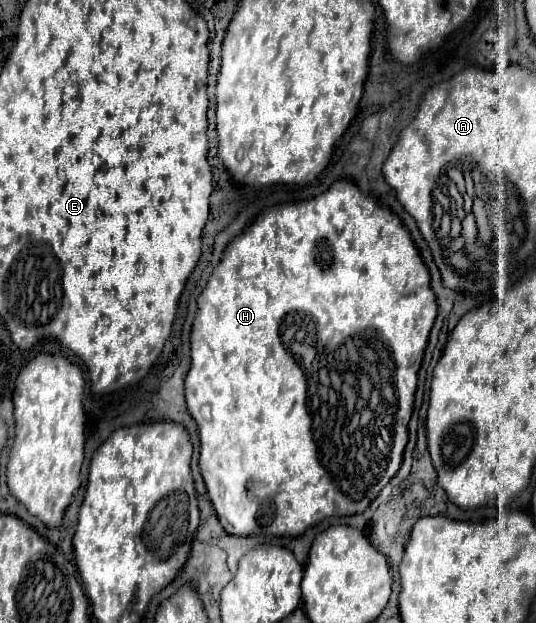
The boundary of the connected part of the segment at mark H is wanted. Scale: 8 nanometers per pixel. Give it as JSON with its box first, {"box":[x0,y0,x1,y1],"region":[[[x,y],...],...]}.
{"box":[184,180,436,536],"region":[[[336,180],[326,192],[310,200],[264,208],[254,222],[226,246],[220,264],[198,296],[198,312],[190,334],[192,364],[184,388],[188,410],[198,424],[202,478],[216,516],[228,534],[300,536],[308,526],[314,526],[328,516],[346,516],[366,510],[400,468],[402,452],[408,442],[408,422],[412,416],[418,370],[434,318],[436,296],[430,288],[430,272],[424,266],[408,228],[404,228],[402,220],[390,208],[384,208],[372,196],[362,194],[350,180]]]}

